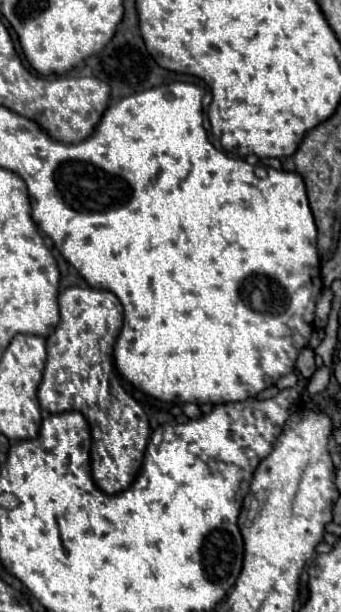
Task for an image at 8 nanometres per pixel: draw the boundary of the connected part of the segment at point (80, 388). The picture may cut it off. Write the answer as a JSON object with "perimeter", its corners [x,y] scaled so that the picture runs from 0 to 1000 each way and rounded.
{"perimeter":[[[202,469],[173,482],[173,508],[179,525],[138,551],[138,593],[109,649],[144,675],[243,675],[273,717],[273,786],[296,802],[331,809],[384,792],[437,717],[437,688],[419,665],[372,645],[331,606],[331,557],[361,531],[361,502],[326,475]]]}

